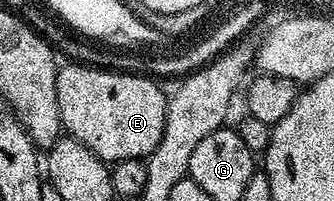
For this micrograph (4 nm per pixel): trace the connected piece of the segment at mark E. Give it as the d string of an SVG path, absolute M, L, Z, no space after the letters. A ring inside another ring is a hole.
M67 63L67 66L64 64L60 68L57 75L57 107L62 128L105 162L146 159L155 152L157 143L161 143L167 118L168 94L163 94L159 90L160 82L150 76L135 71L110 71L107 67L92 67L84 63Z

